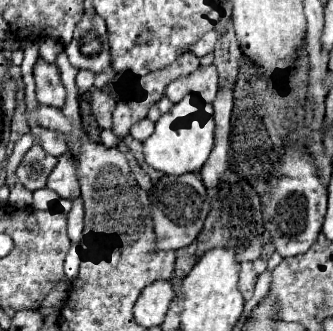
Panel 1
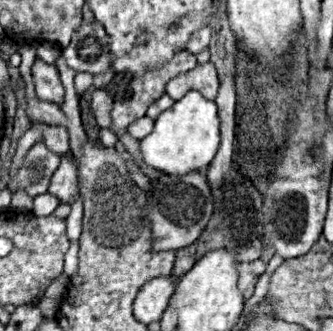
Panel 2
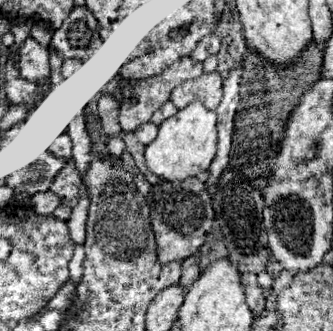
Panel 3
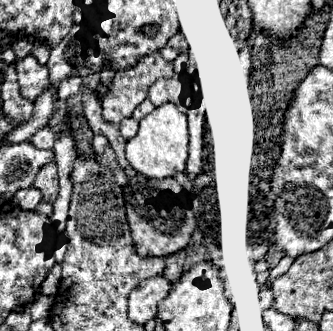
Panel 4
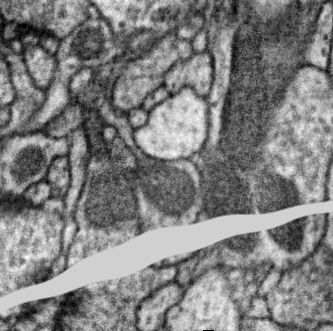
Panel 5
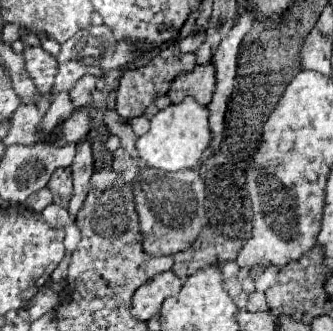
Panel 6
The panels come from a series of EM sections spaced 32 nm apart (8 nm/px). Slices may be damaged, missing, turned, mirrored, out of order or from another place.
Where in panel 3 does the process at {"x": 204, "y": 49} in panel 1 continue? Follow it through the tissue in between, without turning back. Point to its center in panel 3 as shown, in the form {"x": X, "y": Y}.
{"x": 210, "y": 45}

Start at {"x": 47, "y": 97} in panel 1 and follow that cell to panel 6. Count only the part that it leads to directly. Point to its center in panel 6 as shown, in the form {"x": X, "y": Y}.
{"x": 42, "y": 67}

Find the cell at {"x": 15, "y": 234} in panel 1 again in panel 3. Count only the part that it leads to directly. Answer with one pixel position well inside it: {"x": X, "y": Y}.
{"x": 19, "y": 290}

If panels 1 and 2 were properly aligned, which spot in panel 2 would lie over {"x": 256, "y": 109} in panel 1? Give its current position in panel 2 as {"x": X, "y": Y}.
{"x": 259, "y": 108}

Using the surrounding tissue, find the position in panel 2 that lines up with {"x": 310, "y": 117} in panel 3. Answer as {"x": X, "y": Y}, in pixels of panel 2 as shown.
{"x": 308, "y": 120}

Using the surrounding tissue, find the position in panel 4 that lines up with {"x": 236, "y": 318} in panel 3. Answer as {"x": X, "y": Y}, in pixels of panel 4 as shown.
{"x": 219, "y": 310}

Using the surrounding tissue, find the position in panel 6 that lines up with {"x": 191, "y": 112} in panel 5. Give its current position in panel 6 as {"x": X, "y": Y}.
{"x": 193, "y": 119}

